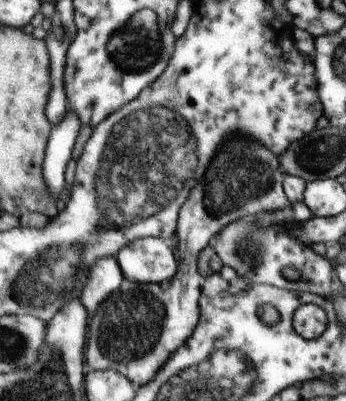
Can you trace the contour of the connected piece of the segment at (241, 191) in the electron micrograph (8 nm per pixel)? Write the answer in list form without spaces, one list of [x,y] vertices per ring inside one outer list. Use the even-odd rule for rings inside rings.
[[[234,135],[232,142],[224,146],[224,154],[208,166],[202,177],[197,177],[200,182],[192,188],[179,210],[175,276],[160,284],[133,283],[124,279],[119,290],[104,302],[104,310],[92,315],[89,325],[92,334],[85,349],[90,370],[109,367],[137,385],[146,384],[158,374],[165,360],[184,344],[198,324],[198,296],[201,293],[196,267],[198,252],[204,246],[212,247],[227,224],[259,212],[284,210],[290,206],[283,191],[283,177],[278,158],[265,146],[250,137]]]

